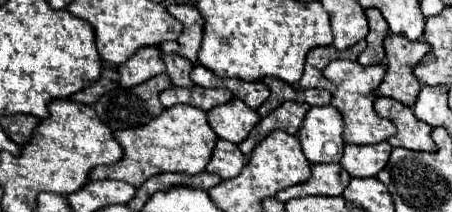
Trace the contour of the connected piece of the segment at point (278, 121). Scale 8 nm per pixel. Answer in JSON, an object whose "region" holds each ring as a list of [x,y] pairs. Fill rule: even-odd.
{"region":[[[294,101],[282,103],[276,111],[272,111],[268,117],[264,117],[254,127],[254,131],[250,131],[250,135],[238,145],[240,151],[244,155],[250,155],[250,151],[254,149],[254,145],[260,143],[272,129],[282,129],[282,131],[286,131],[290,135],[296,135],[308,109],[310,109],[310,105],[306,105],[306,103],[294,103]]]}

